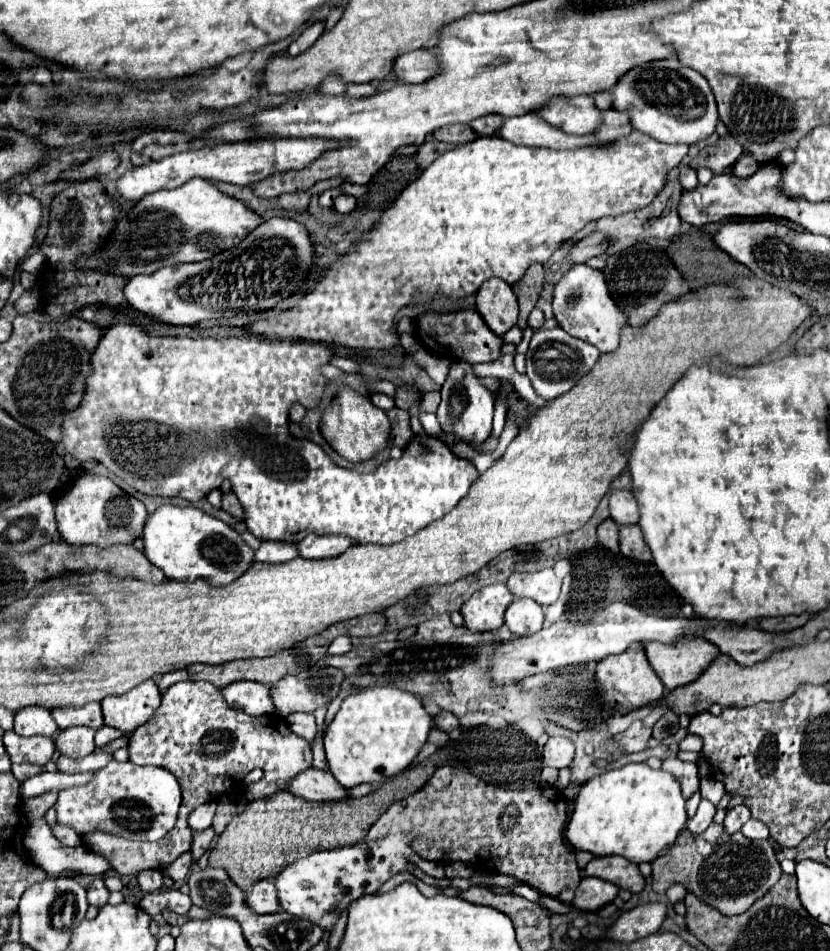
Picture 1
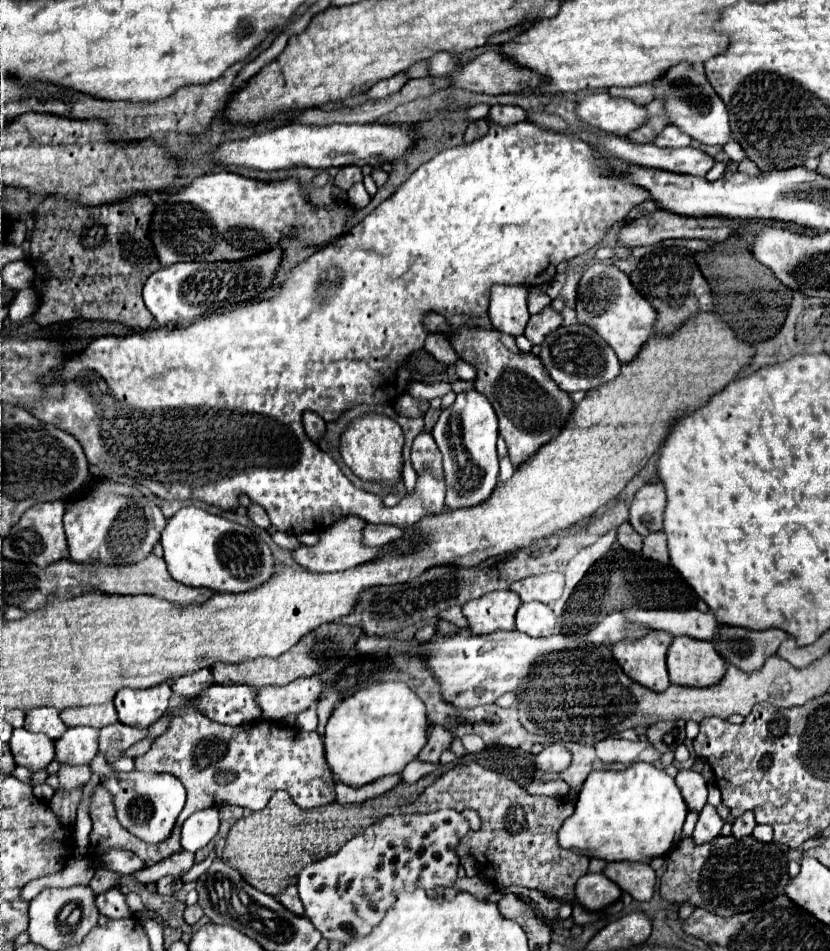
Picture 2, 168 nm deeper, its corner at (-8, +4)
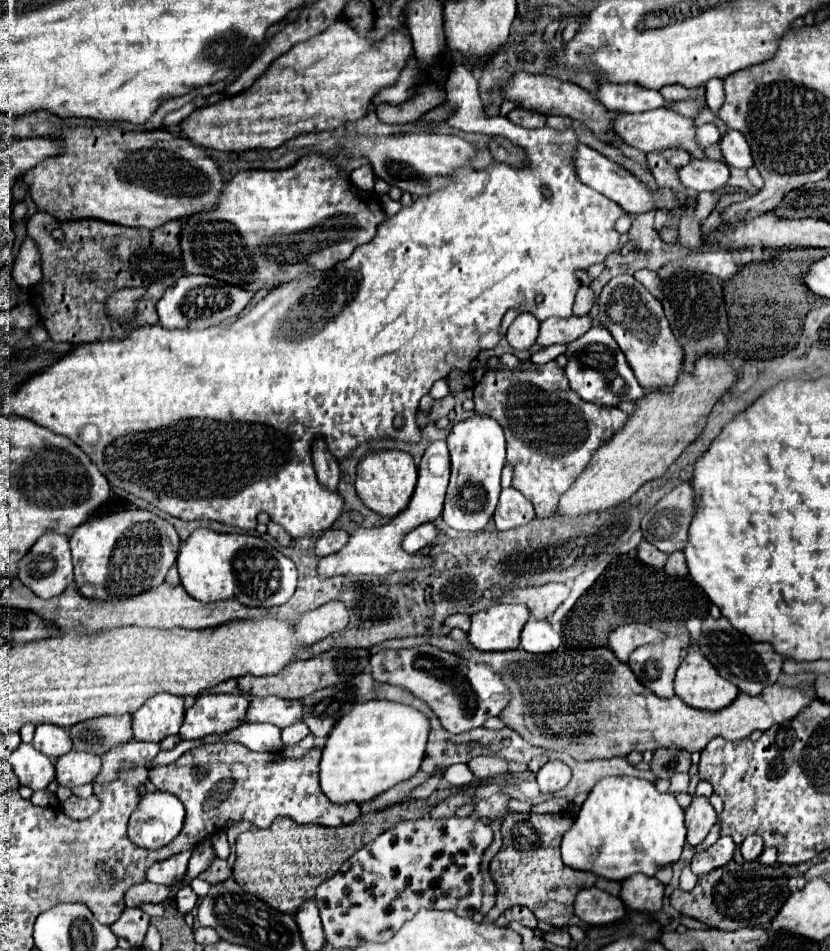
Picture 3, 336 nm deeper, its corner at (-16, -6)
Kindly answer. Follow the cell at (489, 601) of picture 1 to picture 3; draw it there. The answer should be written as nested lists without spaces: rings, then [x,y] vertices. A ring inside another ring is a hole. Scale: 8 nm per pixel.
[[[494,604],[488,610],[472,614],[472,626],[468,640],[478,650],[514,650],[520,644],[520,632],[528,620],[530,612],[524,604]]]

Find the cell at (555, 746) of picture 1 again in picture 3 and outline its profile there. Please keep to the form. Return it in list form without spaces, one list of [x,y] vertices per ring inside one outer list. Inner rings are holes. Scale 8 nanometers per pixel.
[[[562,760],[546,762],[536,774],[536,782],[544,794],[562,790],[570,782],[570,778],[572,778],[572,772],[568,770],[568,766]]]

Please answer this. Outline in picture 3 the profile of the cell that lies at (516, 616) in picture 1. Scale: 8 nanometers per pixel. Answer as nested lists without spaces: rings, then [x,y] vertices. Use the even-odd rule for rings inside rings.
[[[530,618],[522,630],[520,648],[534,654],[546,654],[554,652],[560,646],[560,642],[562,642],[560,632],[556,632],[548,620]]]

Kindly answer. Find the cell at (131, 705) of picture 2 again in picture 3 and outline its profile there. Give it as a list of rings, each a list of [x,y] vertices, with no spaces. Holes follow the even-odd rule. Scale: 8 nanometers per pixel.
[[[156,694],[148,698],[134,714],[132,714],[132,730],[136,740],[146,740],[146,742],[160,742],[166,736],[178,734],[180,726],[184,722],[184,700],[180,696],[172,694]]]

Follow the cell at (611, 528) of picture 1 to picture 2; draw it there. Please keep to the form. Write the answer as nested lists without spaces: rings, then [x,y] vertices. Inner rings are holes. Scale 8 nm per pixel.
[[[624,522],[622,526],[618,526],[618,542],[626,548],[626,550],[632,550],[632,552],[640,552],[642,550],[642,542],[644,538],[628,524]]]

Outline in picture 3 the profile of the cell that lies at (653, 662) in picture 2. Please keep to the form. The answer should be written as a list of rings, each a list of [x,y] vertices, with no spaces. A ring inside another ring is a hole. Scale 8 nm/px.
[[[670,622],[660,624],[660,628],[666,630],[668,638],[658,644],[644,644],[636,648],[628,658],[628,666],[642,686],[652,690],[660,698],[672,698],[674,674],[682,658],[686,656],[690,638],[682,626],[674,626]]]

